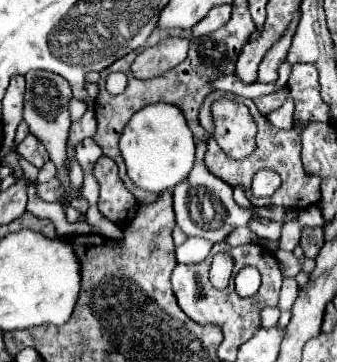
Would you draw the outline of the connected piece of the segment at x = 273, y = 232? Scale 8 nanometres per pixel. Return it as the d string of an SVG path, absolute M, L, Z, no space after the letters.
M251 221L249 227L251 227L251 231L255 231L255 235L259 235L259 237L265 237L265 239L271 239L271 241L277 241L277 239L279 239L281 223L271 221L271 223L263 225L263 223L259 223L259 221Z

